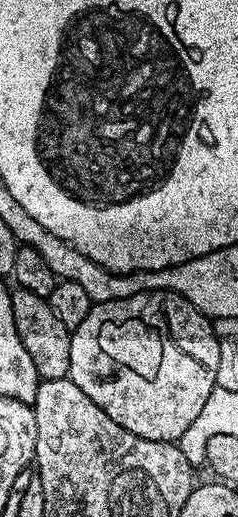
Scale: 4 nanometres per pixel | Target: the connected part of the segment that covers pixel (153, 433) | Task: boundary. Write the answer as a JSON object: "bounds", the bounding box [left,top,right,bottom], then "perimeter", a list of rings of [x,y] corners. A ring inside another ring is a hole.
{"bounds":[69,291,221,443],"perimeter":[[[142,291],[133,297],[94,304],[89,317],[85,317],[85,321],[81,321],[81,325],[73,328],[71,348],[69,349],[69,369],[71,370],[69,377],[73,381],[73,385],[77,385],[77,389],[81,389],[81,393],[85,393],[85,397],[89,397],[89,401],[93,401],[93,405],[97,405],[102,411],[109,413],[109,417],[113,417],[113,421],[117,421],[117,425],[129,429],[129,433],[162,443],[175,443],[189,428],[189,425],[193,424],[193,421],[200,416],[201,409],[204,408],[209,395],[213,393],[216,387],[215,378],[217,377],[217,360],[219,358],[221,358],[221,349],[217,349],[217,337],[212,320],[201,314],[192,303],[185,301],[185,297],[175,294],[173,291]]]}

